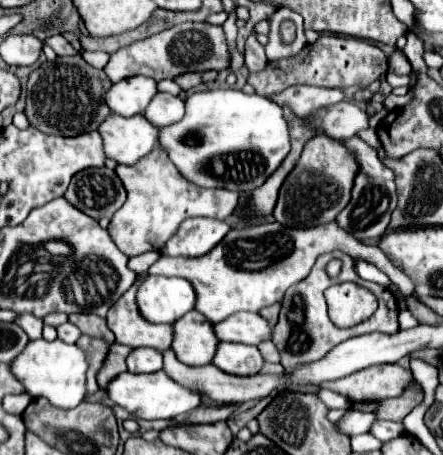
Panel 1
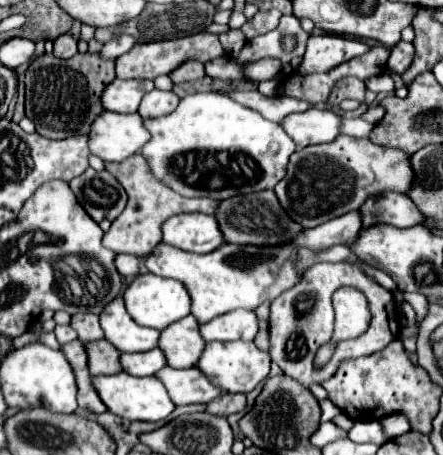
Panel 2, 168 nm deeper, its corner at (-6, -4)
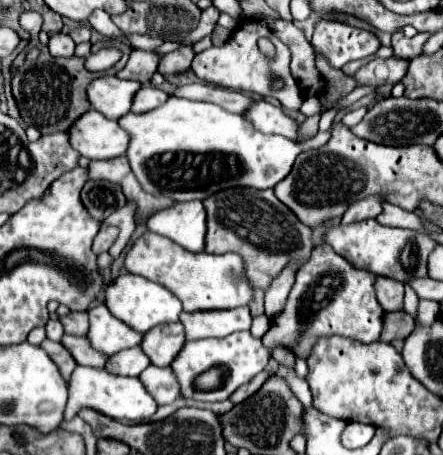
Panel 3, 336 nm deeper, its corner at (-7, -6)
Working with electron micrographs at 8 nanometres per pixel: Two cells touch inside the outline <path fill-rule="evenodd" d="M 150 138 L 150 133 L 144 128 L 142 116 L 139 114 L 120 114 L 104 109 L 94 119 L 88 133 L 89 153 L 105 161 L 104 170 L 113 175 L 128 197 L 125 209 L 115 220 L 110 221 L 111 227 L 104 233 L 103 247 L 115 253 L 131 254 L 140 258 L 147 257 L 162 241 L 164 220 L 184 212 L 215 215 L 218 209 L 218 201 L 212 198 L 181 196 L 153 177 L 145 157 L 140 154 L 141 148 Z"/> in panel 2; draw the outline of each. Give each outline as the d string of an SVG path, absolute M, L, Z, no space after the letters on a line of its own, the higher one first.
M103 109L88 133L89 153L105 163L121 162L128 156L140 153L150 138L139 114L120 114Z
M140 153L128 156L121 162L106 162L104 170L121 184L128 200L125 209L119 213L115 220L110 221L109 231L104 233L103 247L115 253L131 254L144 258L151 250L162 241L162 224L171 216L181 215L184 212L203 212L215 215L218 209L218 201L205 197L186 197L171 190L153 177L145 157Z

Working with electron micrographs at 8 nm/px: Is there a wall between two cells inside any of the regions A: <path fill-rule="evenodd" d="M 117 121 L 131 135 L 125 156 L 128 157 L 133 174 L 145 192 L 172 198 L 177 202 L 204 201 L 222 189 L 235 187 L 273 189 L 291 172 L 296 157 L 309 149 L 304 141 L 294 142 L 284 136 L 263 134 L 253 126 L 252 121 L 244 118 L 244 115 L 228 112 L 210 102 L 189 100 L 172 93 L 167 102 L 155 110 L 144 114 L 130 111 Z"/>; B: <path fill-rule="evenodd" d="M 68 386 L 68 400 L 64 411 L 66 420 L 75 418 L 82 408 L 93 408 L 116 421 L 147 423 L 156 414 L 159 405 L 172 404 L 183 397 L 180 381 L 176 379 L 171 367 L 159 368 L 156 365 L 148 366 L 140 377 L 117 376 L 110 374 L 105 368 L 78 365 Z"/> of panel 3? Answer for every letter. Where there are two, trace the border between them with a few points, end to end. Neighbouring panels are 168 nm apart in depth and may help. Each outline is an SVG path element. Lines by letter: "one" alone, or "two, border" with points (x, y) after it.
A: one
B: two, border (140, 377), (139, 379), (147, 391), (159, 404)

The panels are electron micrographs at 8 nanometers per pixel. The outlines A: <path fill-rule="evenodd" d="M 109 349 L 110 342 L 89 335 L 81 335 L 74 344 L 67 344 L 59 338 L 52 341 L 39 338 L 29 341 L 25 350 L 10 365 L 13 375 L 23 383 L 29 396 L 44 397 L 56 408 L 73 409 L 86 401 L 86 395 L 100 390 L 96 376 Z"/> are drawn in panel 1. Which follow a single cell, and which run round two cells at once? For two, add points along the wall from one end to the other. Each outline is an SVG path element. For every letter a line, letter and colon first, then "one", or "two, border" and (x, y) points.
A: two, border (76, 342), (84, 351), (88, 361), (88, 367), (85, 372), (85, 390), (87, 394)

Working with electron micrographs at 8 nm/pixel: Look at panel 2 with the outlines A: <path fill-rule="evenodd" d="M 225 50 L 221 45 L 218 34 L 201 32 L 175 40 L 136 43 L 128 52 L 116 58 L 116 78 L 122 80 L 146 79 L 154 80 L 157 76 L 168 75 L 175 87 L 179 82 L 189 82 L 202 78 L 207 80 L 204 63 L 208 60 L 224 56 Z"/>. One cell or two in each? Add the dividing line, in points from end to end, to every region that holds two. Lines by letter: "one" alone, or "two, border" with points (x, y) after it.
A: two, border (203, 63), (195, 59), (185, 60), (167, 74)

